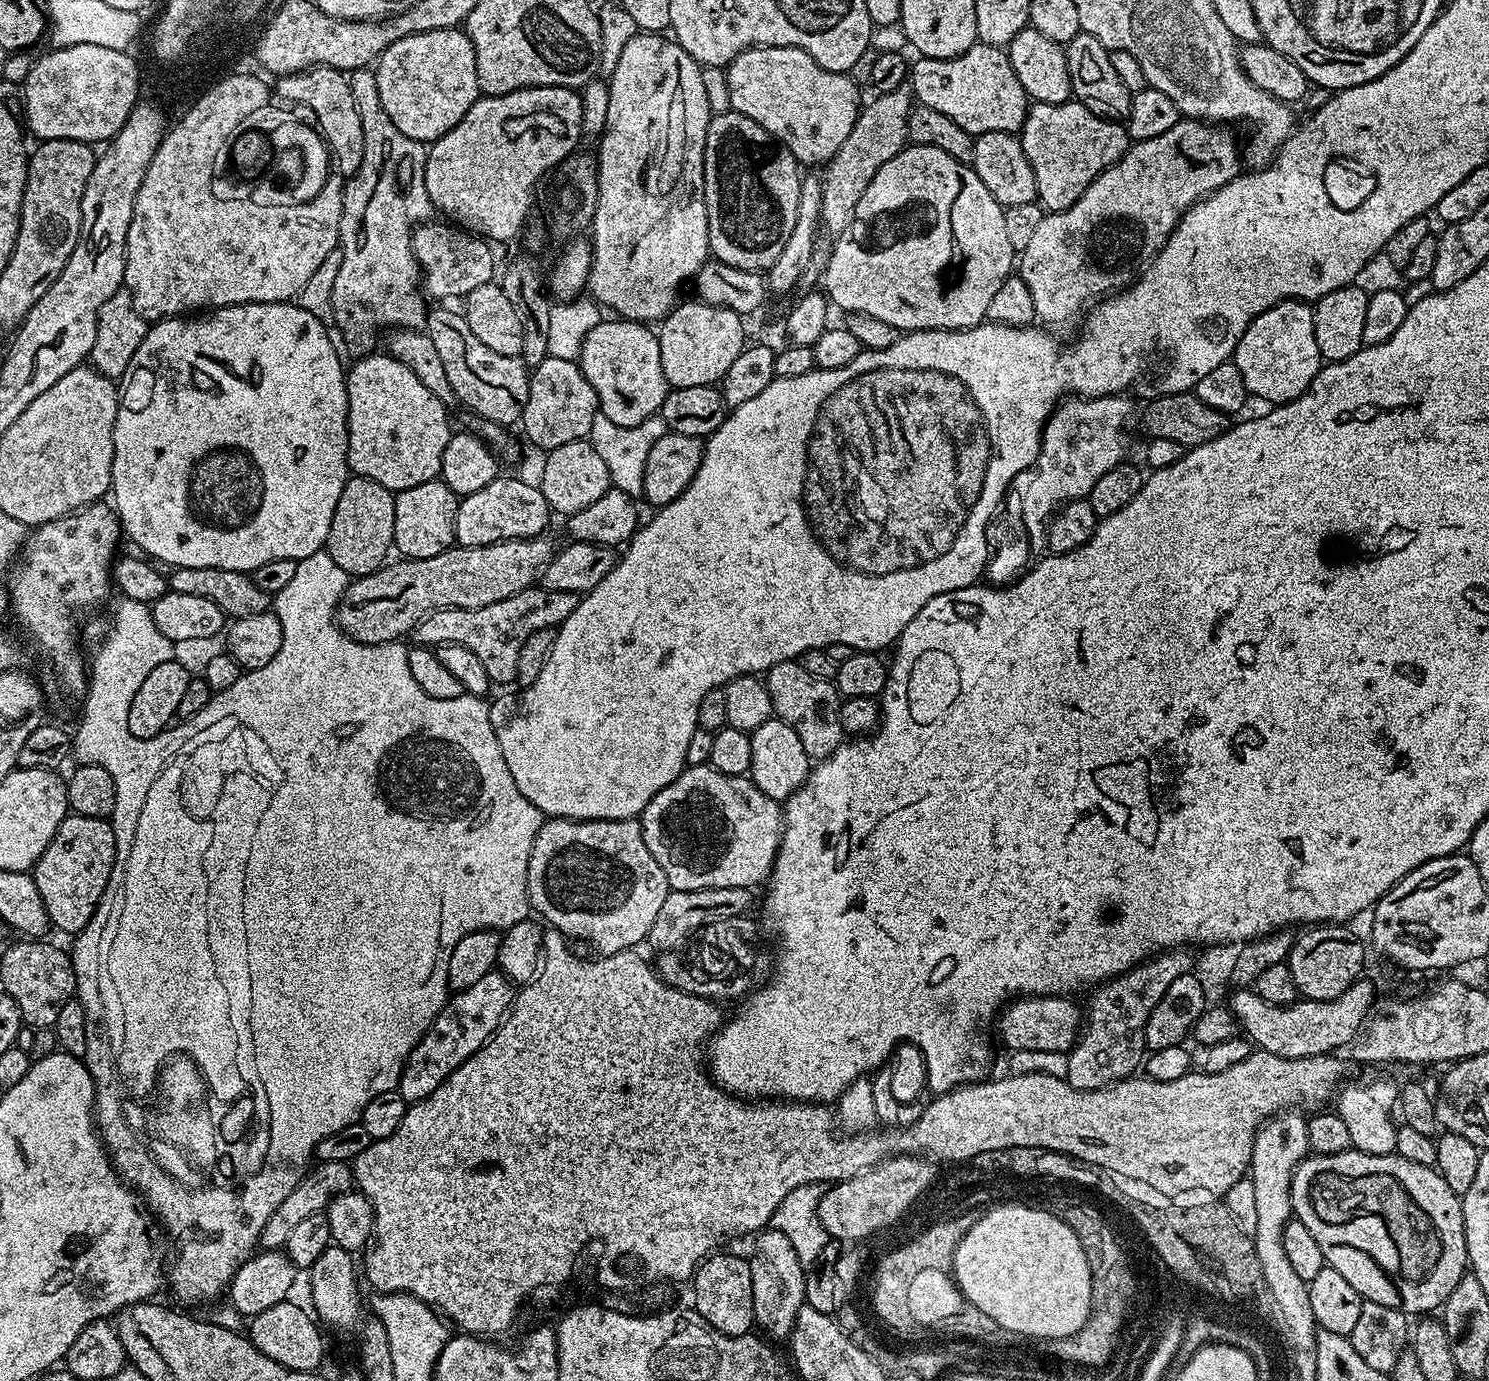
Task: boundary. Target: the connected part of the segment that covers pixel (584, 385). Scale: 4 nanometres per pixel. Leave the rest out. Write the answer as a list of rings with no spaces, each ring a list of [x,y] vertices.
[[[547,355],[542,363],[531,369],[528,377],[528,397],[524,407],[522,425],[524,424],[524,432],[534,447],[544,448],[543,451],[549,453],[558,446],[566,446],[566,442],[588,440],[597,415],[596,395],[590,382],[586,382],[580,365],[575,359],[568,360]]]

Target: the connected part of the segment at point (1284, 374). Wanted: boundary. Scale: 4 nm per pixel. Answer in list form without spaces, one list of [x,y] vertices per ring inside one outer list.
[[[1283,300],[1270,310],[1258,314],[1246,326],[1234,353],[1234,362],[1246,390],[1269,405],[1289,404],[1303,396],[1319,374],[1322,361],[1318,341],[1314,338],[1313,305],[1302,300]]]

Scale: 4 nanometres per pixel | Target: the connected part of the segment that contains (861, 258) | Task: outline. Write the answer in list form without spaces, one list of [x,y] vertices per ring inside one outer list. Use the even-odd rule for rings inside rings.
[[[909,143],[898,154],[894,154],[894,158],[890,158],[890,162],[886,162],[886,166],[878,170],[878,174],[874,174],[870,186],[866,186],[866,194],[862,194],[862,198],[858,198],[858,206],[854,206],[852,221],[846,226],[844,233],[835,237],[828,265],[822,273],[823,291],[835,307],[837,304],[841,308],[841,313],[870,314],[870,318],[890,322],[890,326],[900,329],[901,333],[935,328],[972,328],[976,324],[983,324],[994,294],[1001,288],[1002,282],[1006,282],[1006,278],[1013,275],[1014,261],[1018,256],[1006,235],[1004,209],[1004,205],[998,203],[994,194],[990,194],[990,190],[982,186],[982,178],[978,178],[976,171],[965,161],[950,158],[950,154],[946,154],[946,150],[938,150],[938,146]]]

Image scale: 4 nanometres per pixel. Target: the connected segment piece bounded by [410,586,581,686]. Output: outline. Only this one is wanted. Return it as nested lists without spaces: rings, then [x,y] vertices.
[[[533,586],[514,594],[514,598],[502,598],[502,602],[490,602],[481,608],[440,608],[424,620],[416,623],[410,636],[417,645],[439,646],[457,644],[466,646],[486,666],[486,674],[493,685],[512,684],[516,678],[518,654],[522,642],[543,628],[559,628],[561,622],[574,614],[581,597],[574,592],[559,592]]]

